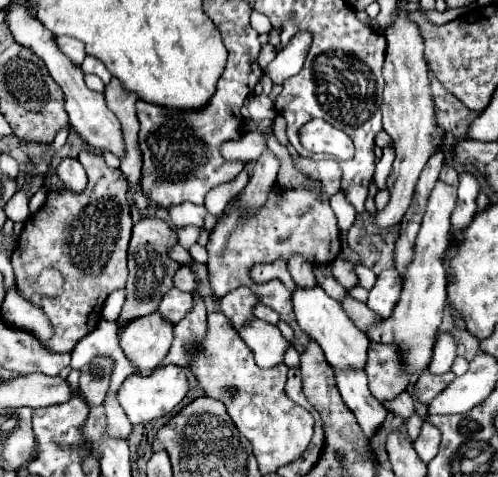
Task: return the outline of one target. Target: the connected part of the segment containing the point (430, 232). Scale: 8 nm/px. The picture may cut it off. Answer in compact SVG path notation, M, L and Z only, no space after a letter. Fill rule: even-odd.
M438 181L434 191L430 193L428 207L422 219L422 227L414 241L414 257L410 265L404 271L404 289L398 305L394 307L394 313L390 319L374 325L368 331L368 337L372 341L380 343L396 343L402 349L402 357L406 357L406 369L410 373L424 371L432 359L432 341L434 333L440 325L442 311L448 303L446 297L446 269L442 265L442 257L448 249L446 241L446 229L450 223L450 213L456 205L456 189L446 185L444 181Z

